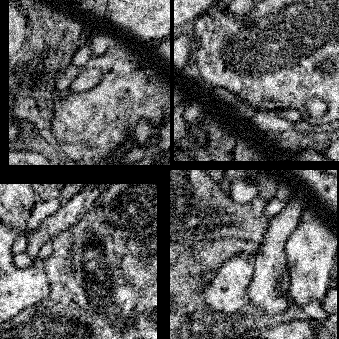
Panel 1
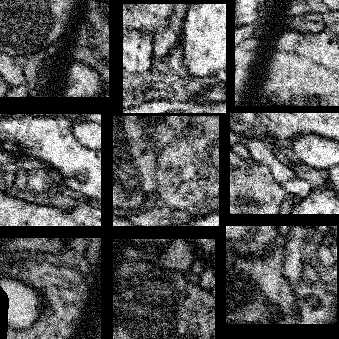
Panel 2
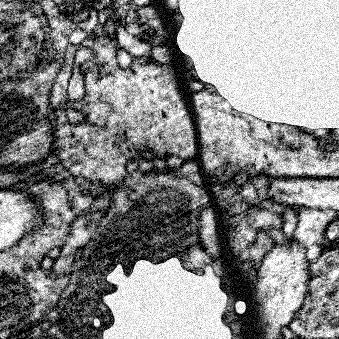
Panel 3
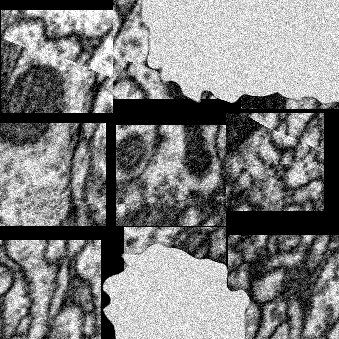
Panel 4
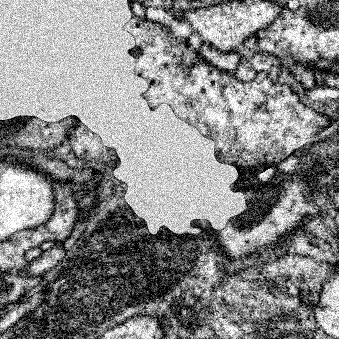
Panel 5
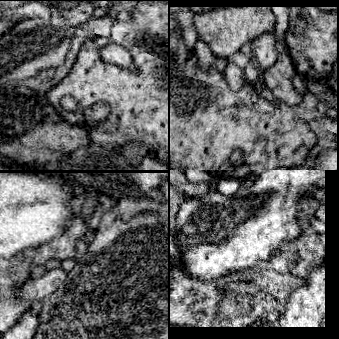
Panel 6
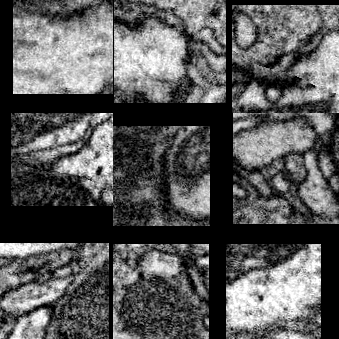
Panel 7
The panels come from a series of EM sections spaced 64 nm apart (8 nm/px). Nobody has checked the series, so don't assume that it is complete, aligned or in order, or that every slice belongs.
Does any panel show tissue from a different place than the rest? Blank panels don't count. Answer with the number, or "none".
4

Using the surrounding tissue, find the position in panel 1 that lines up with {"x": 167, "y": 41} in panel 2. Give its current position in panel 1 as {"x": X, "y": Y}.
{"x": 268, "y": 273}

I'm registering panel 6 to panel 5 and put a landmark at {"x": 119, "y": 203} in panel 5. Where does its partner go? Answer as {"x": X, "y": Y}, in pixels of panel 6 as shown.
{"x": 134, "y": 219}

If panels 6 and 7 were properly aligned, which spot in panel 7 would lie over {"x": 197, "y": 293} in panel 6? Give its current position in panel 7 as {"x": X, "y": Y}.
{"x": 188, "y": 219}

